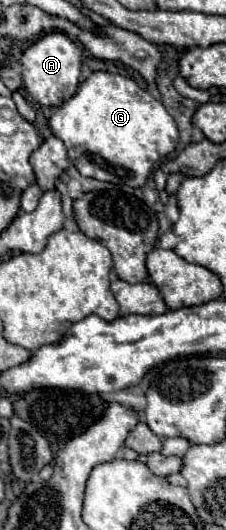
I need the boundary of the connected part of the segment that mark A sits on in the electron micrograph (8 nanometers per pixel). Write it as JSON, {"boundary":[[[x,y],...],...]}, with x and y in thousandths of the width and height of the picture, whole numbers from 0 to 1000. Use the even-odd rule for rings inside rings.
{"boundary":[[[230,60],[133,83],[97,109],[88,132],[106,147],[106,162],[150,196],[177,200],[265,200],[301,185],[319,185],[354,158],[354,128],[363,128],[363,91],[283,60]]]}

